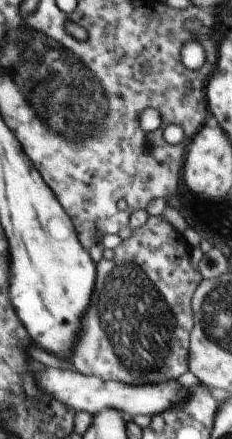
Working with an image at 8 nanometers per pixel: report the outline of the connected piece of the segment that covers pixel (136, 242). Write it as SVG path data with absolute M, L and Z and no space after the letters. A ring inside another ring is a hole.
M164 215L149 216L144 227L137 228L129 239L124 239L114 249L114 258L102 259L95 265L97 277L92 300L83 318L83 327L75 349L72 364L80 373L100 377L103 381L116 381L127 385L156 386L178 380L189 371L188 351L195 321L191 300L202 275L192 267L192 248L182 232L177 231Z

